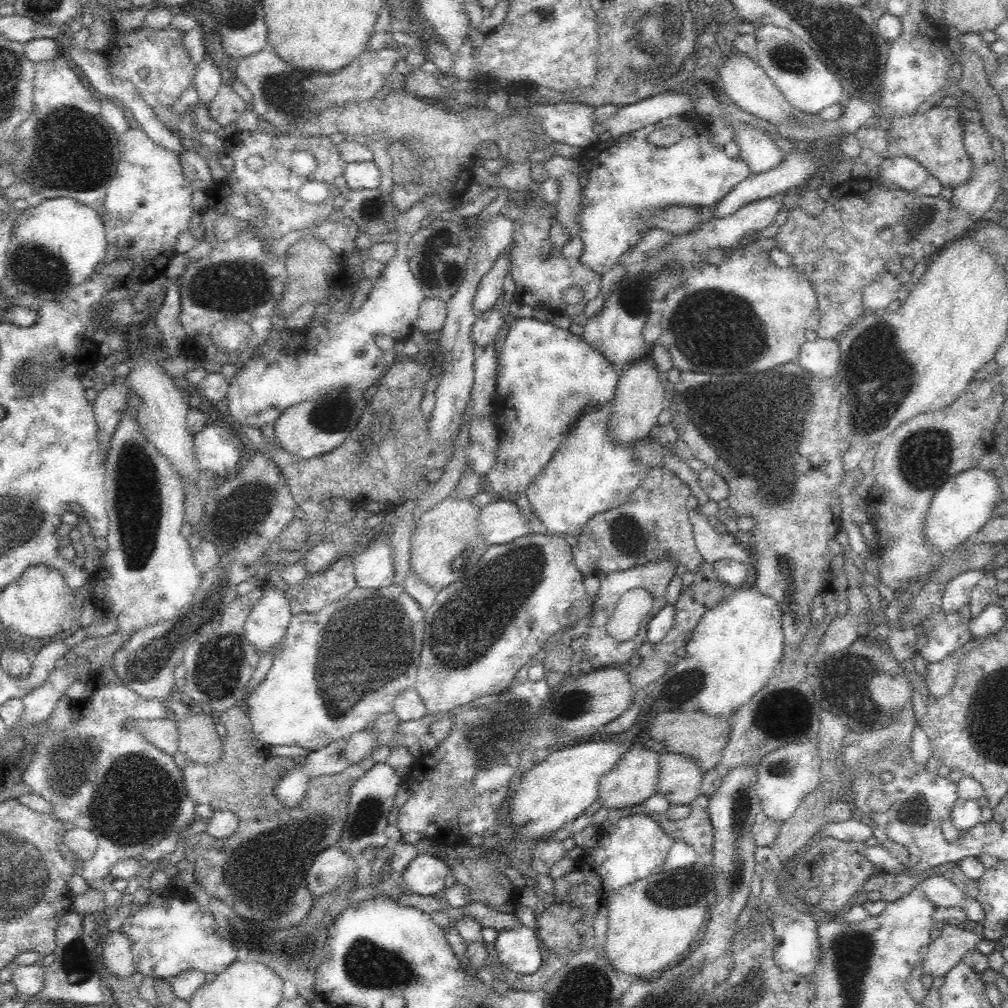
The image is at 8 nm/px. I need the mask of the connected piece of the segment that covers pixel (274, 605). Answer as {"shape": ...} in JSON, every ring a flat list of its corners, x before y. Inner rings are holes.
{"shape":[[267,580,261,585,264,594,248,616,243,633,259,654,268,654,286,636,293,614,281,587,275,587]]}

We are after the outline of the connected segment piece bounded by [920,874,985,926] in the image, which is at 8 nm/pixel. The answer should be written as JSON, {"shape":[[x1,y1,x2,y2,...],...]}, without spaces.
{"shape":[[946,874,931,876,920,884,925,896,938,908,961,908,972,922,982,924,985,912,977,897,970,897,964,890,946,878]]}

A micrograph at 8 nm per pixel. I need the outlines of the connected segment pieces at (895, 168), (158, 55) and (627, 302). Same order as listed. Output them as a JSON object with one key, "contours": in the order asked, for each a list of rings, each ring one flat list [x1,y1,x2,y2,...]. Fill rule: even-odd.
{"contours":[[[910,156,884,158,877,174,900,186,902,190,915,190,927,179,928,171]],[[171,25,162,31,145,26,140,26,130,34,115,31,102,54,110,61,112,76,136,85,148,106,154,108,162,105,171,108,182,91,192,85,197,70,184,47,184,34]],[[629,272,619,283,616,290,606,300,604,307,586,323,577,325,581,338,595,348,614,368,632,366,649,355,649,345,642,337,642,330,648,316,652,291,645,284,642,272]]]}

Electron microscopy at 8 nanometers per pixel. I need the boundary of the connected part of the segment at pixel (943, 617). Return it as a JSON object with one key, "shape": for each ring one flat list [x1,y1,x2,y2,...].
{"shape":[[938,610,932,616,932,628,922,630,916,640,916,652,927,663,942,662,946,657,973,639,967,622,962,622,958,612,946,614]]}

